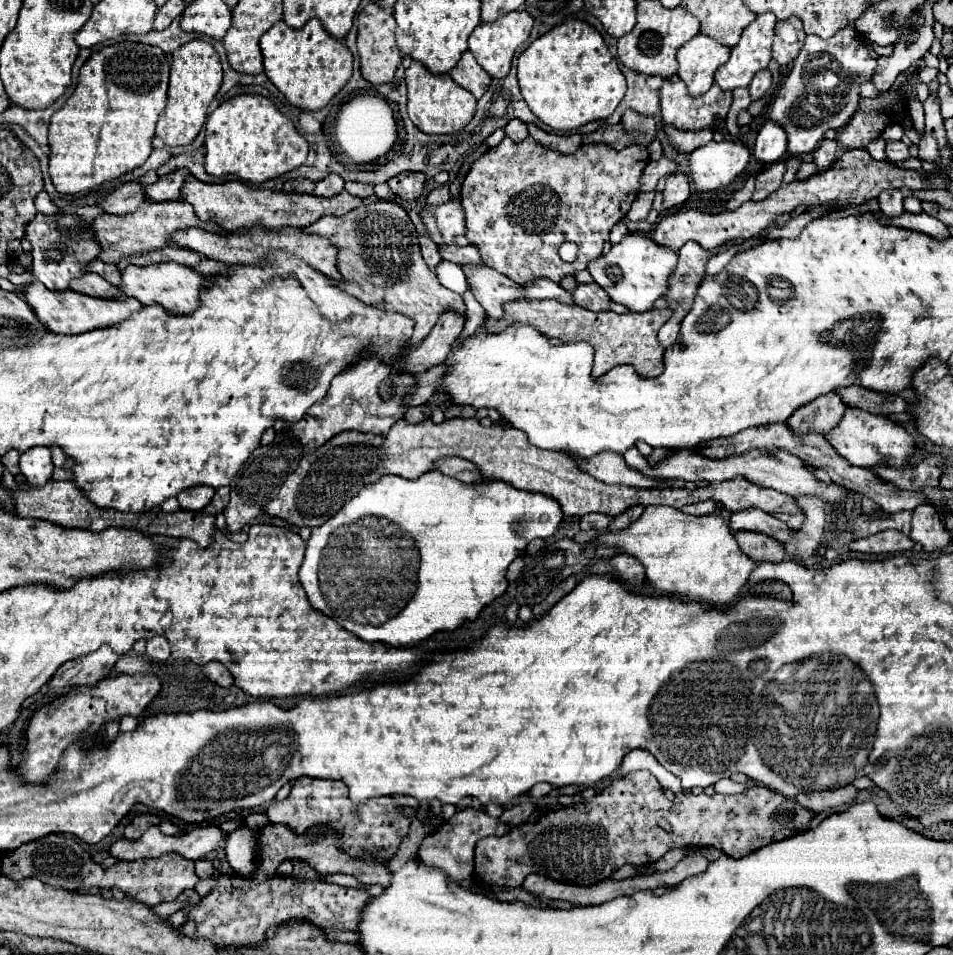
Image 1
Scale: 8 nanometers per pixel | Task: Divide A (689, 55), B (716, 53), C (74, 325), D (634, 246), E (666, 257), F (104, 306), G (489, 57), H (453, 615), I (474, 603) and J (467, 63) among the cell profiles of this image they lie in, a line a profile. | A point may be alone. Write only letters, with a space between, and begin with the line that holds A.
A B
C F
D E
G
H I
J

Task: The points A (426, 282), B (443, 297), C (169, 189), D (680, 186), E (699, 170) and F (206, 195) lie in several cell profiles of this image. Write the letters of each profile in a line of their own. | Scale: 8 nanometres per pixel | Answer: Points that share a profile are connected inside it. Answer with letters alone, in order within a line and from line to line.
A B
C
D
E
F

